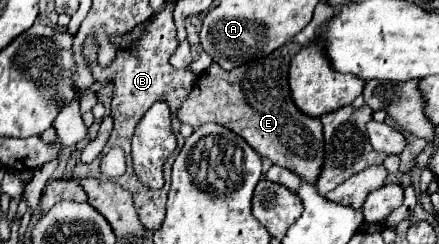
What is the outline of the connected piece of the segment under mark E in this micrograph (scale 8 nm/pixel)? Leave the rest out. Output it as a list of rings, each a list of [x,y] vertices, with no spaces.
[[[284,46],[260,60],[242,64],[232,72],[222,70],[214,62],[204,74],[198,76],[188,100],[184,100],[178,110],[178,118],[182,124],[190,124],[194,128],[218,122],[242,136],[262,158],[268,158],[272,164],[286,166],[314,184],[324,162],[322,124],[320,118],[304,116],[304,112],[292,104],[288,88],[290,58],[290,50]]]

